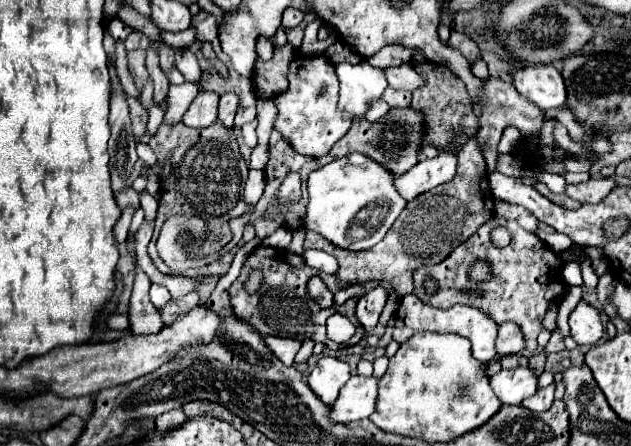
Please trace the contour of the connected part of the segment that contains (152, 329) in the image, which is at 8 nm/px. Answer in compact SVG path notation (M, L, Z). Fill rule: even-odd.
M135 264L135 284L129 310L133 334L157 334L159 330L163 330L161 326L165 326L159 310L149 300L149 286L151 286L149 276Z

